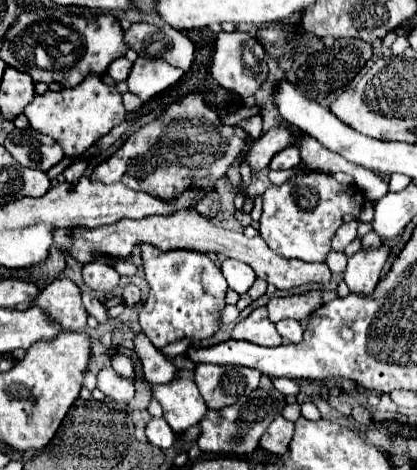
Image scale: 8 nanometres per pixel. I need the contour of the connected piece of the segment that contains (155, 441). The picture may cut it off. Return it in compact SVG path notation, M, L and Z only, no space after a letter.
M151 419L145 427L147 439L151 445L161 447L161 449L169 449L175 443L175 433L171 431L171 427L167 425L165 419Z

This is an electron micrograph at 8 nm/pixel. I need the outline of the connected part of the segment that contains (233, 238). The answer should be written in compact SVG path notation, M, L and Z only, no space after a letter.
M183 209L171 215L151 215L143 219L121 219L119 223L107 225L107 227L95 227L95 229L77 229L75 231L75 243L69 251L77 261L89 263L97 255L109 255L113 259L125 259L131 255L135 243L153 243L155 247L169 251L169 249L191 249L191 251L203 251L203 253L221 253L231 259L239 259L247 263L255 275L277 289L293 289L305 283L329 283L331 271L325 263L305 263L299 259L287 259L277 253L273 253L267 243L261 237L247 239L243 233L225 231L209 223L207 217L199 215L195 209Z

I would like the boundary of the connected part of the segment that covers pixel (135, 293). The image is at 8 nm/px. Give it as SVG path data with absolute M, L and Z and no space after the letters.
M127 285L127 287L123 289L123 299L125 299L125 305L127 305L127 307L135 307L135 305L141 301L141 291L139 291L139 287Z

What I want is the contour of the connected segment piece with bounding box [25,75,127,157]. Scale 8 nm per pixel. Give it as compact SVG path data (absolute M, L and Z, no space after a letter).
M89 75L83 83L71 89L35 95L33 103L25 107L25 115L31 127L39 133L53 137L69 157L83 155L83 151L93 147L113 127L123 123L125 113L127 111L121 103L121 95L117 93L117 89L113 85L105 85L97 75Z

